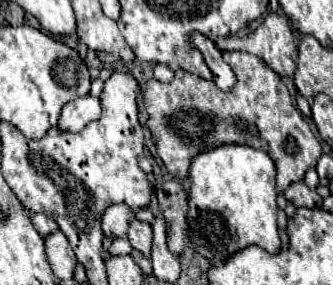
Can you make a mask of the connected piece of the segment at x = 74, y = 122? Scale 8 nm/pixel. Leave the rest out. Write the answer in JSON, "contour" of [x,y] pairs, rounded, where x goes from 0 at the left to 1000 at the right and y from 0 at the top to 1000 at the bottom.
{"contour":[[[246,337],[204,358],[186,393],[168,449],[180,463],[240,463],[258,435],[300,414],[300,351],[276,337]]]}

